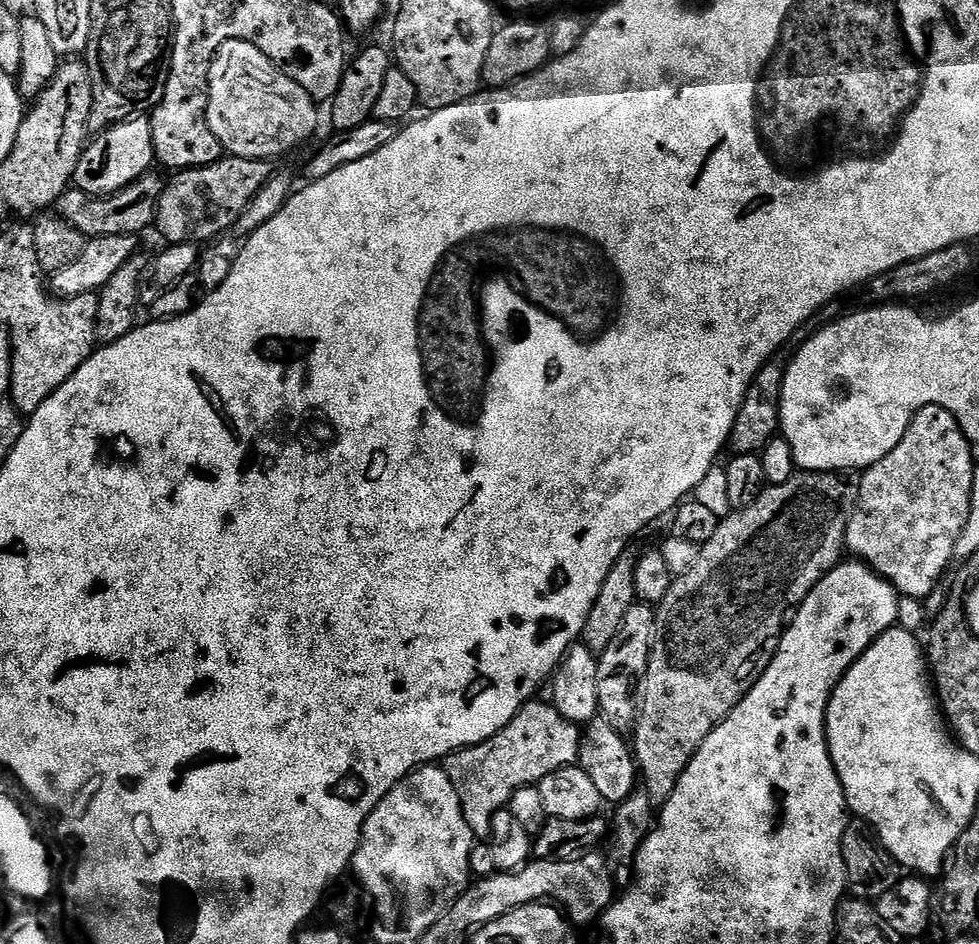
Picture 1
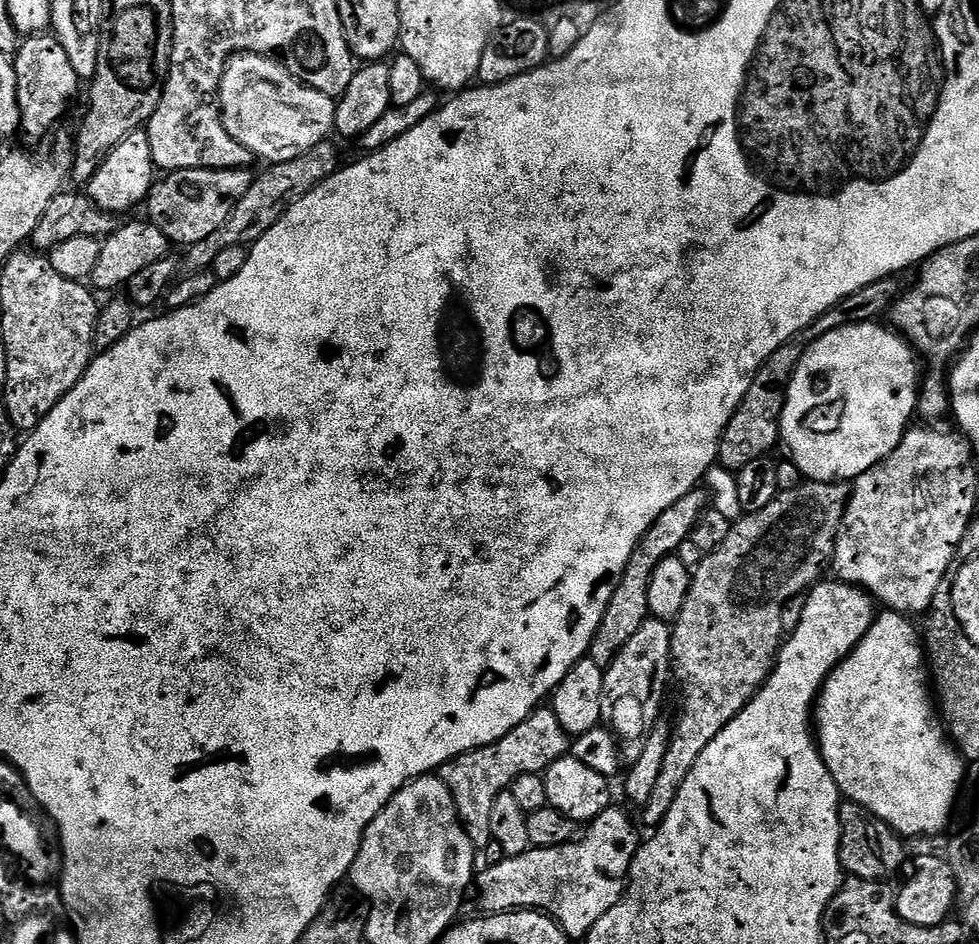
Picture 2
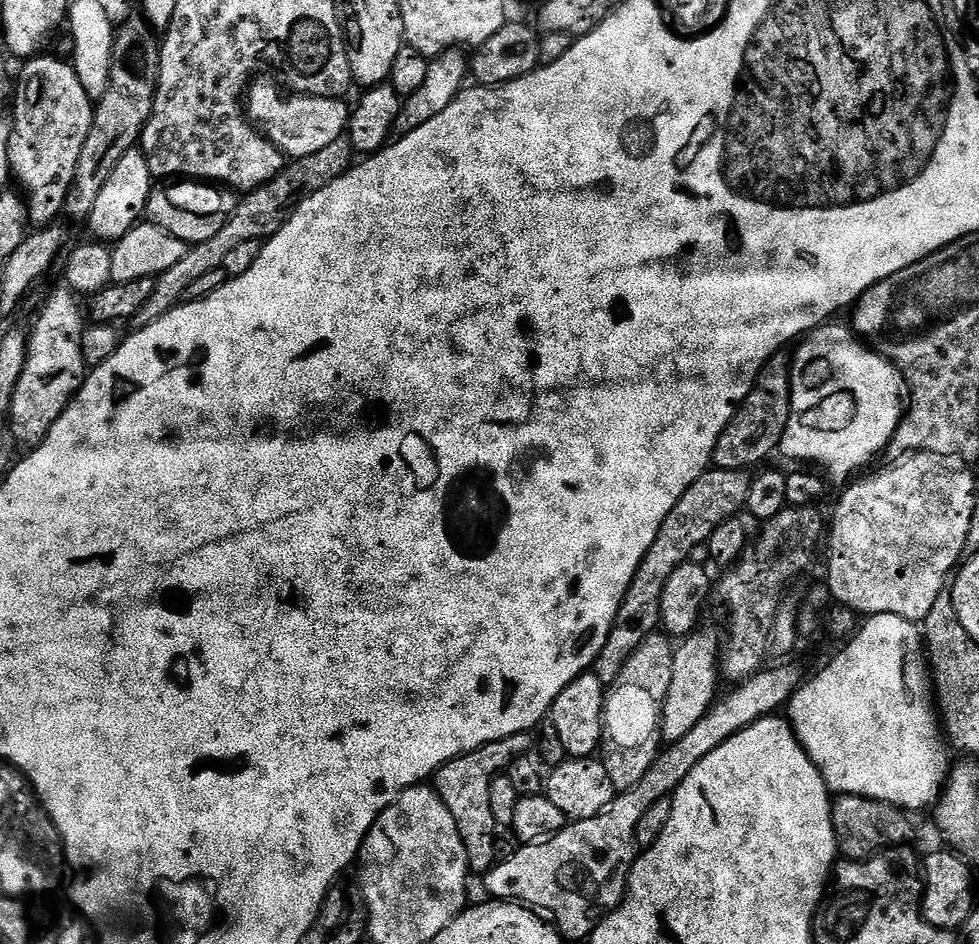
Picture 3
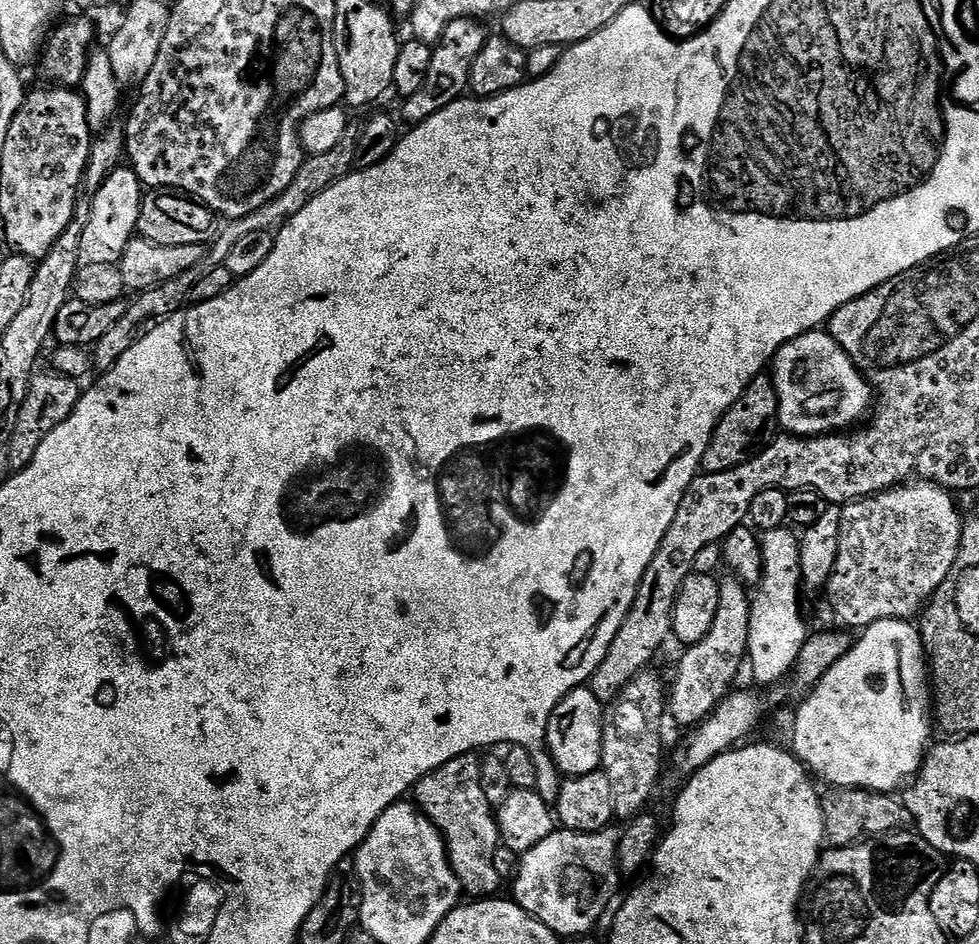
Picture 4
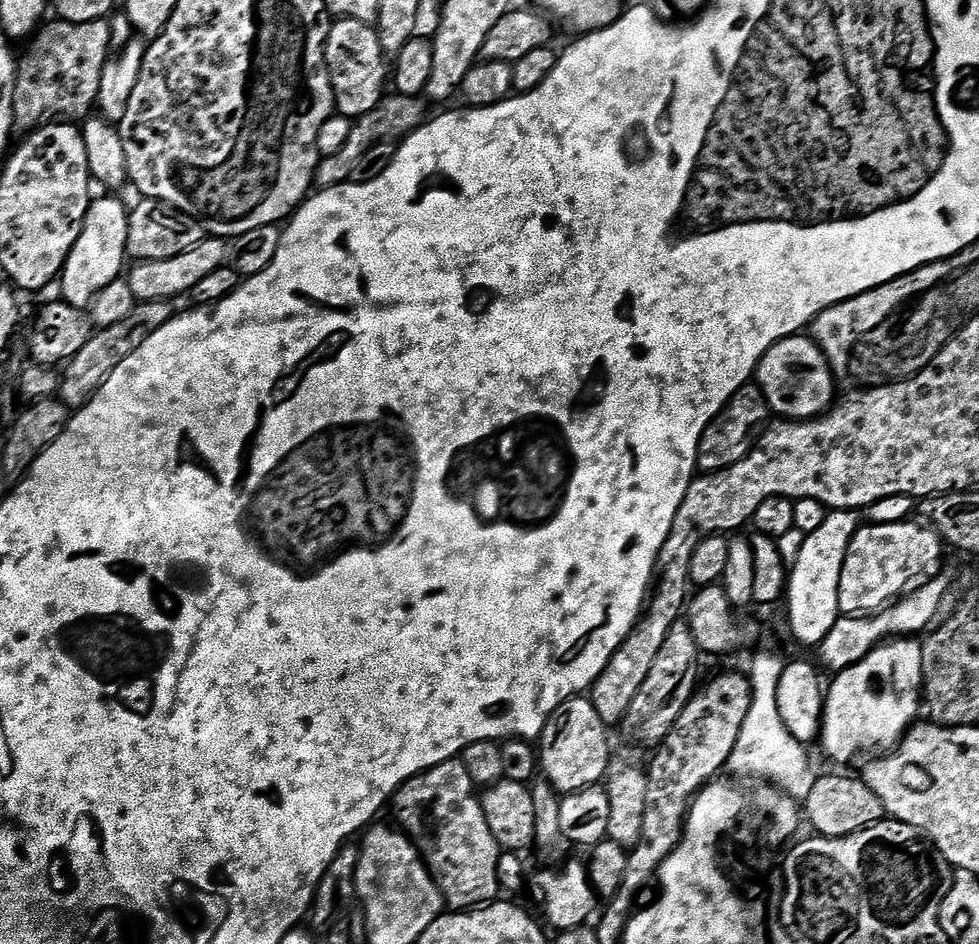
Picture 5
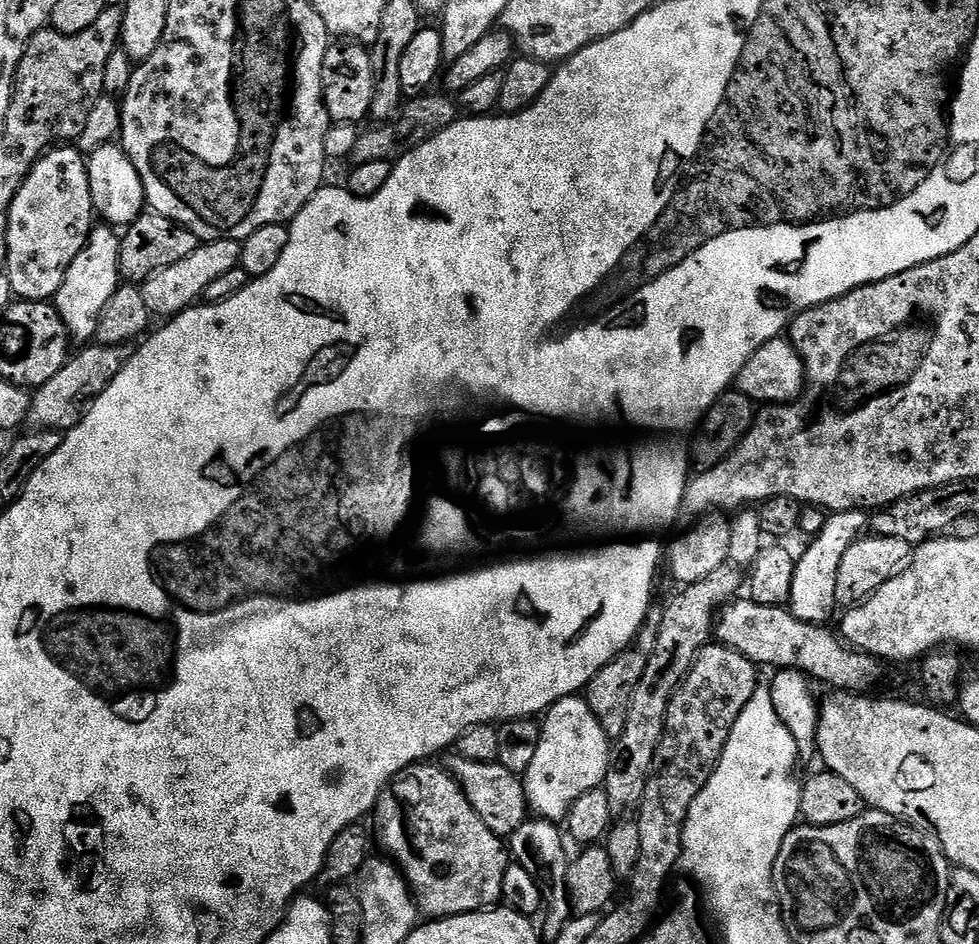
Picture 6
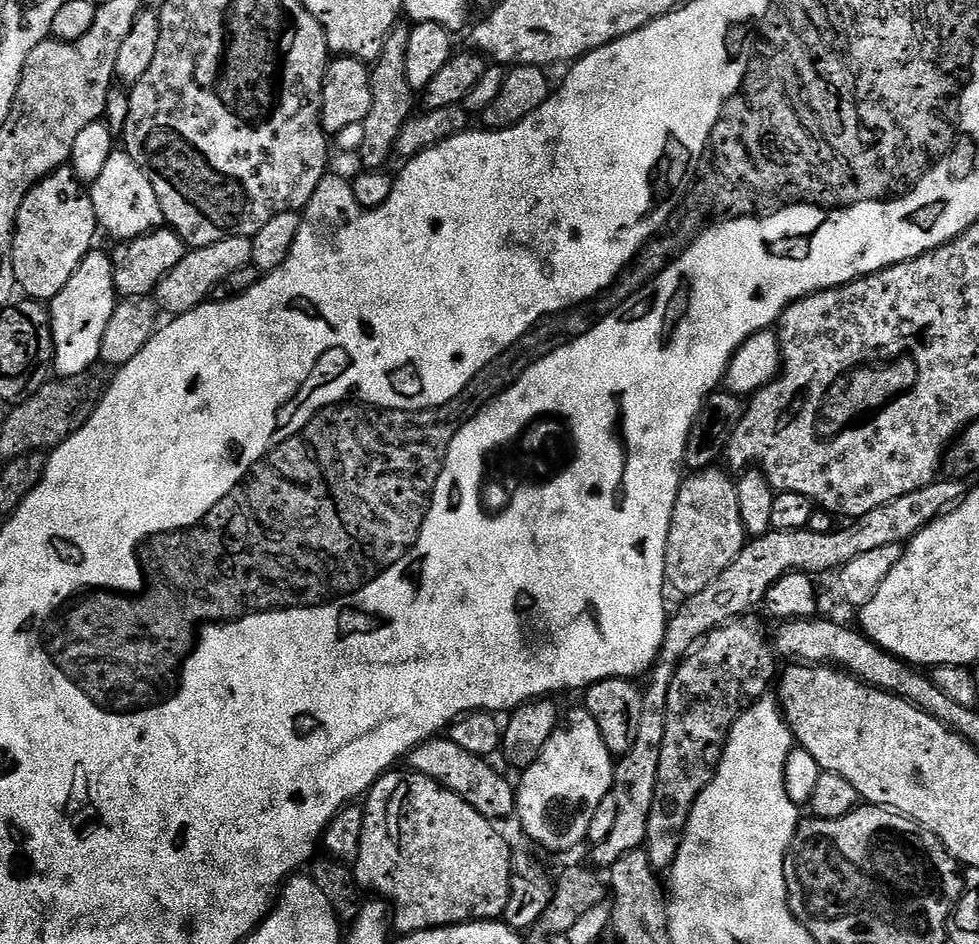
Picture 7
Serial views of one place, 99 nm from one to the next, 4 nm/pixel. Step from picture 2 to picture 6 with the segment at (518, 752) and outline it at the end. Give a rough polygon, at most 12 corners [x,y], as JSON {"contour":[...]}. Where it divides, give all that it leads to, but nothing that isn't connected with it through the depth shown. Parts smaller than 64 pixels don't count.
{"contour":[[439,763],[402,770],[376,832],[417,909],[501,903],[505,841]]}

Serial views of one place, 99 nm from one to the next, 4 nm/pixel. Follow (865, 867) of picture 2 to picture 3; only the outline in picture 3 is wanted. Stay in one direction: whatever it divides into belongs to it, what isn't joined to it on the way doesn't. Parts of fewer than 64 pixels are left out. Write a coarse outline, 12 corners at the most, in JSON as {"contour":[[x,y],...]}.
{"contour":[[837,795],[841,857],[866,860],[908,846],[912,820],[869,796]]}

